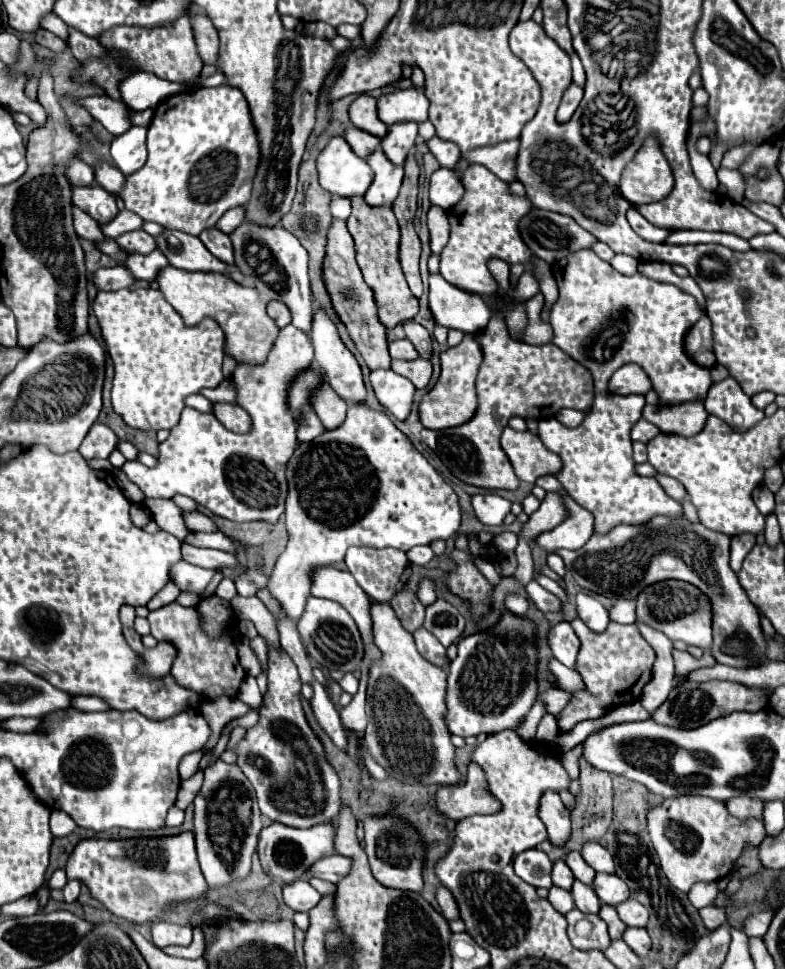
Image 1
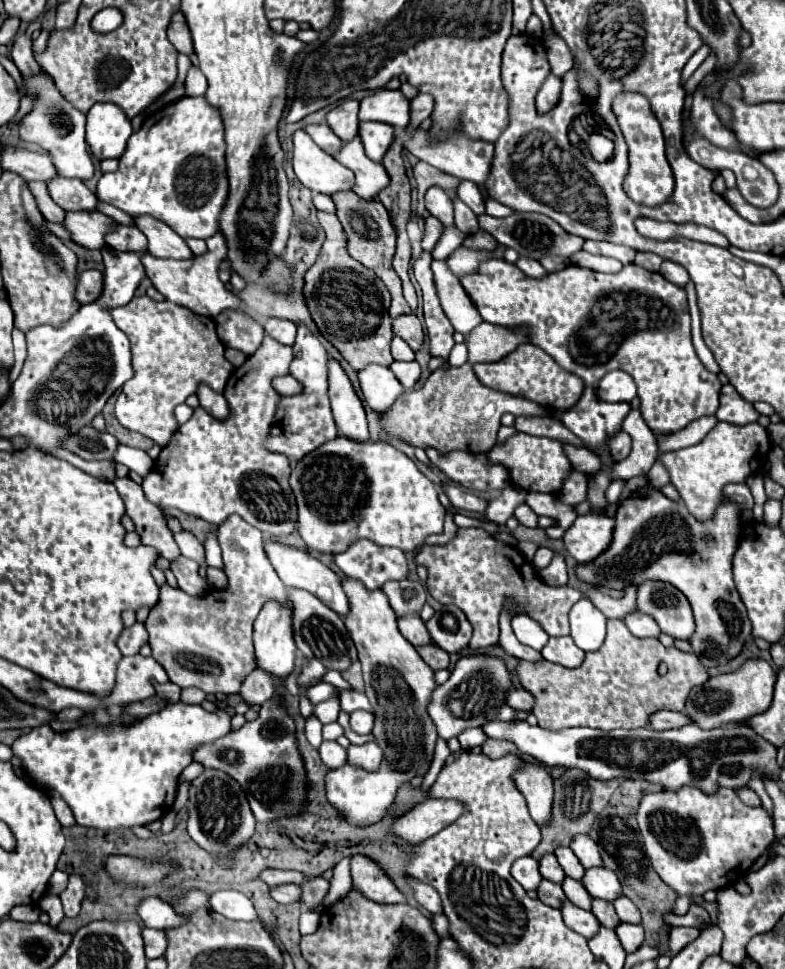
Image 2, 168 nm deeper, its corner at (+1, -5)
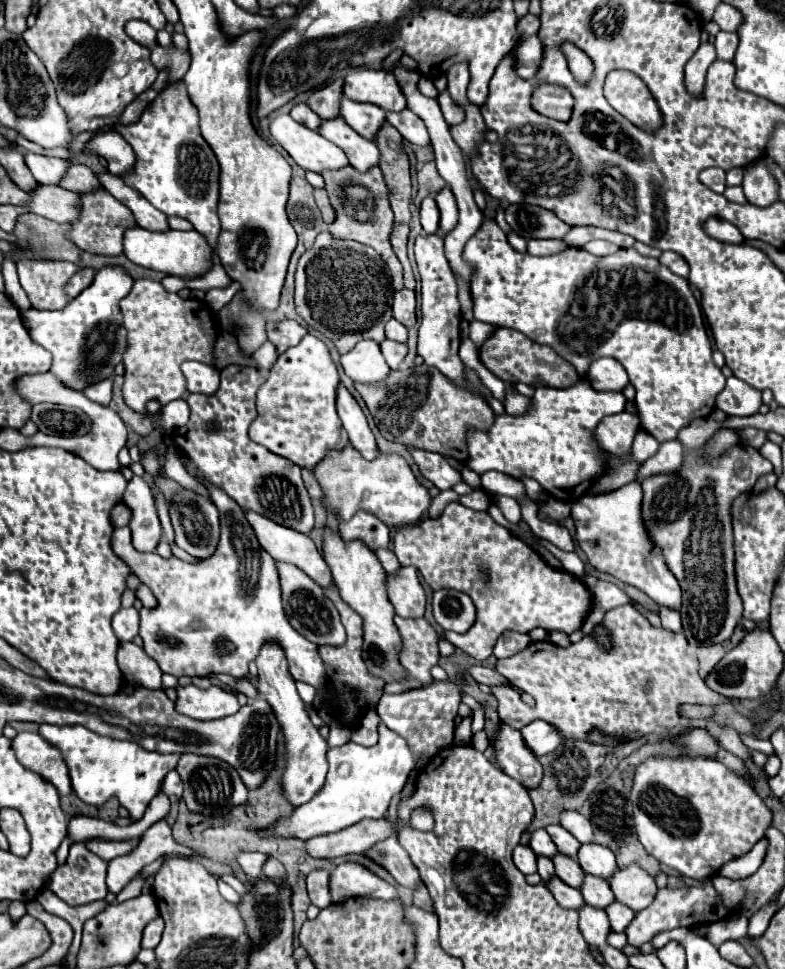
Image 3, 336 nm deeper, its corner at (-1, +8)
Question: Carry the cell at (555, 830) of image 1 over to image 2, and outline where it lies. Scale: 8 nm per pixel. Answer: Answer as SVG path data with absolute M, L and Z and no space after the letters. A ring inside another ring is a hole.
M524 761L522 767L514 771L512 779L516 781L516 789L524 795L532 819L538 825L548 823L552 815L552 791L554 791L548 769Z

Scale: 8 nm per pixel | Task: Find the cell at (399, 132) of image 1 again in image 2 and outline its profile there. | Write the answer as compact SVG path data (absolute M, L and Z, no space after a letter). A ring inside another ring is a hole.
M360 121L358 125L358 137L364 145L366 155L372 161L382 161L382 155L388 151L390 143L394 141L394 127L386 125L386 123L378 123L378 121Z

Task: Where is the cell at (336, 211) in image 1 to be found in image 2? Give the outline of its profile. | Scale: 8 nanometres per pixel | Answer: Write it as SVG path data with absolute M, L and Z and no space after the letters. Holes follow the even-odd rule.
M316 193L316 195L312 197L312 201L314 201L314 207L316 207L316 209L328 211L328 213L336 213L336 207L334 207L334 203L332 203L332 199L330 199L328 195Z

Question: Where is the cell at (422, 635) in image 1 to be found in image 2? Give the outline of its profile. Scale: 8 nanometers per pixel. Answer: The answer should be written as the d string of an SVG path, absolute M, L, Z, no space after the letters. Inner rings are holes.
M414 613L412 615L400 615L398 617L398 629L414 647L430 645L430 633L428 633L424 621L420 619L420 615L414 615Z

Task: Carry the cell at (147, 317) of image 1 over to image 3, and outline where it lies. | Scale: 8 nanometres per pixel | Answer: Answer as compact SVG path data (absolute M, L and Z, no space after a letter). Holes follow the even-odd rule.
M136 280L130 294L120 300L120 310L124 314L124 326L128 328L128 352L124 354L124 386L122 396L126 406L144 418L158 424L160 432L166 432L162 426L162 412L150 414L148 402L158 400L160 408L168 402L178 400L186 392L186 378L180 372L182 362L202 360L204 364L214 366L214 344L218 338L218 322L210 306L202 300L182 298L178 294L166 292L160 282L154 280Z

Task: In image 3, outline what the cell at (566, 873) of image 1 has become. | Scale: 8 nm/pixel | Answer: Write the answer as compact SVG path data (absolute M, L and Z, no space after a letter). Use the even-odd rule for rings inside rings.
M536 830L536 832L532 834L530 848L532 848L538 856L546 856L546 858L554 858L554 856L558 854L556 844L552 844L552 838L548 836L546 830Z

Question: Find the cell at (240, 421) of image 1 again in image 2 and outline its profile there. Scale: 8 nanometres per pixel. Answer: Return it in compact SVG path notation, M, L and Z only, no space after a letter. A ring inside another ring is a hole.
M200 385L196 395L200 399L200 407L204 407L212 417L216 417L216 419L226 419L228 417L228 405L226 405L224 395L214 393L208 385Z

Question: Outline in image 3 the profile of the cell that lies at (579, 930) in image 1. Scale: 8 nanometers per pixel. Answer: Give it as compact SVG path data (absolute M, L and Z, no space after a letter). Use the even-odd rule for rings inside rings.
M554 876L546 886L548 886L548 890L556 896L558 904L562 904L564 908L568 908L568 910L580 910L580 908L586 906L586 902L584 902L584 898L580 896L580 892L578 892L576 888L564 884L558 876Z

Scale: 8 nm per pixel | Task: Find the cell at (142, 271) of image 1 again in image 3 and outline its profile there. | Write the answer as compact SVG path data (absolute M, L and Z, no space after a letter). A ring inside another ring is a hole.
M104 266L94 282L70 300L62 310L40 312L30 308L22 314L30 338L52 354L52 374L64 386L82 392L86 386L114 378L114 366L122 362L128 348L128 332L118 302L130 292L134 280L124 266Z

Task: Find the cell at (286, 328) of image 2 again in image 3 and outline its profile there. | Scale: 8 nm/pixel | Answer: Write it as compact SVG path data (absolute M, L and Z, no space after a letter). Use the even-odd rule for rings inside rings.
M282 320L282 322L268 322L266 324L268 330L268 340L276 346L276 350L282 354L288 348L296 346L302 336L306 334L306 328L302 324L298 324L296 320Z

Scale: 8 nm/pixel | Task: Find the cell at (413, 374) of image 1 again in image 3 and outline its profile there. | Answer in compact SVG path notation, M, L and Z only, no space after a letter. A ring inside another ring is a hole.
M384 340L384 344L380 344L380 348L382 348L382 354L384 354L384 358L392 370L398 370L400 364L404 362L406 354L408 354L406 344L396 344L392 340Z

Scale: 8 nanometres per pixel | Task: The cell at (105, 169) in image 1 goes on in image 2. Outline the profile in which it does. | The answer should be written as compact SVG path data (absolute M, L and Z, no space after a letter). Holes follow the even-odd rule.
M38 71L38 73L34 73L30 77L22 77L22 79L24 79L24 91L20 91L20 95L34 97L34 103L32 103L32 109L22 117L22 121L18 125L20 139L26 143L36 143L38 147L42 147L50 155L50 159L54 161L58 175L76 177L82 181L90 179L94 175L94 167L92 167L92 157L86 151L86 141L84 141L86 115L80 113L78 109L74 109L58 93L58 89L48 73Z

